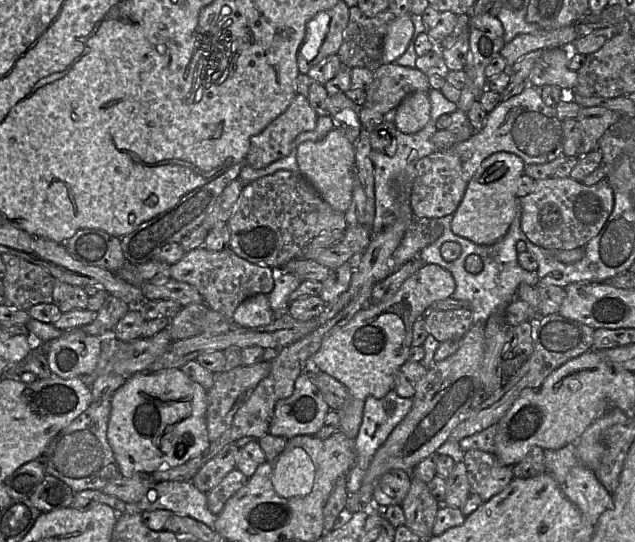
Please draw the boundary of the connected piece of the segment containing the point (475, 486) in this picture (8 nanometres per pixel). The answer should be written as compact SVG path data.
M472 449L464 452L470 490L486 502L500 493L513 479L513 467L504 465L494 453Z

